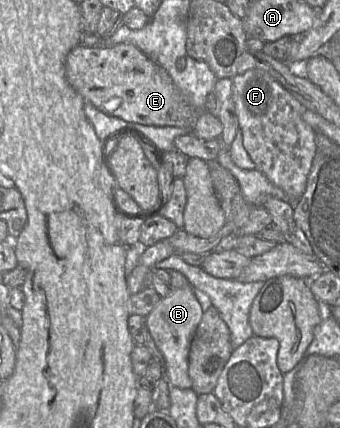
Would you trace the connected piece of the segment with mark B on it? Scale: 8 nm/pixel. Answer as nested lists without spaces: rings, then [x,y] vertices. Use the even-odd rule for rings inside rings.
[[[189,283],[183,288],[173,289],[167,296],[161,298],[160,302],[146,316],[148,332],[164,357],[164,378],[174,387],[192,388],[189,376],[189,353],[203,313],[193,287]]]

